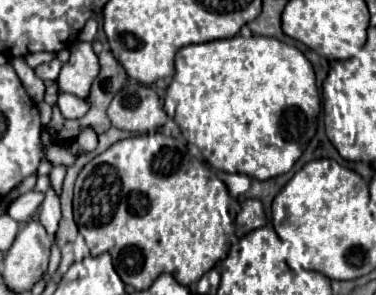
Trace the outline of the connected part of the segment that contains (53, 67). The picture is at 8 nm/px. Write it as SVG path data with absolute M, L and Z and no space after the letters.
M54 58L54 60L48 62L48 64L40 64L40 66L36 66L34 72L36 72L36 76L38 76L40 80L56 80L58 74L60 74L60 68L62 68L60 60Z

